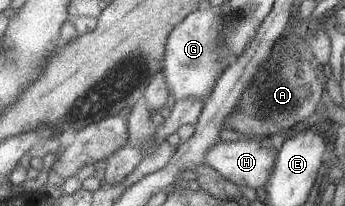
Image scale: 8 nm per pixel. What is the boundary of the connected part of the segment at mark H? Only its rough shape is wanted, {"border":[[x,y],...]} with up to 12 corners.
{"border":[[243,137],[205,162],[238,188],[268,185],[278,151]]}

